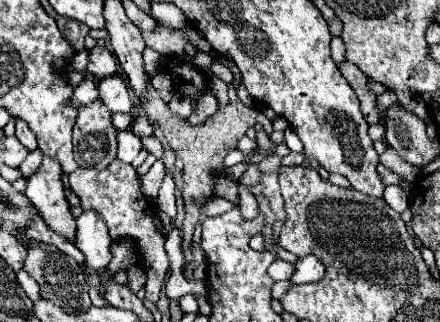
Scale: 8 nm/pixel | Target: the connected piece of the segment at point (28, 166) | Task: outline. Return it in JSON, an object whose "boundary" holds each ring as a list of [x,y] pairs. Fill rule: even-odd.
{"boundary":[[[33,150],[33,152],[29,152],[29,156],[23,160],[23,164],[19,166],[19,170],[23,172],[25,178],[29,178],[31,174],[35,174],[35,170],[39,170],[41,162],[43,162],[43,154],[41,154],[39,150]]]}

